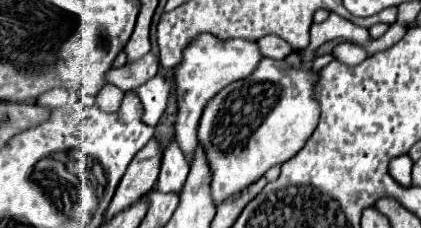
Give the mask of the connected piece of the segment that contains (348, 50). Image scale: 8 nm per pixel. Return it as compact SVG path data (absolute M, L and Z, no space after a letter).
M342 42L334 48L334 58L348 64L348 66L356 66L360 62L364 62L368 58L368 52L362 48L362 46L356 46L356 44L350 44L350 42Z

